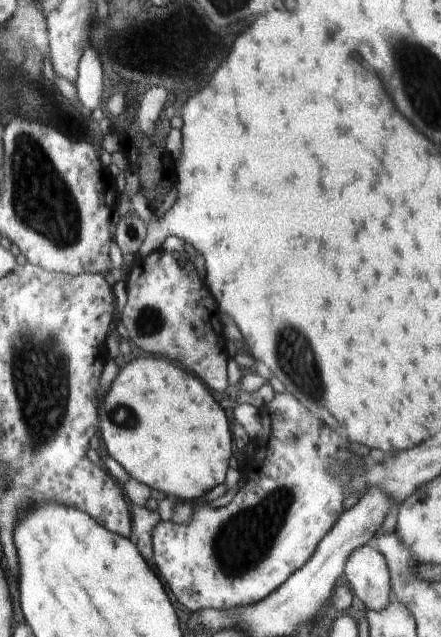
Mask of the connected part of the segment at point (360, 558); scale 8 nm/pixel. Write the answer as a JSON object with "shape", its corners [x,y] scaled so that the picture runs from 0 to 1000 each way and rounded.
{"shape":[[[830,852],[800,863],[785,878],[780,900],[807,937],[834,956],[868,956],[889,936],[882,892],[873,873]]]}

